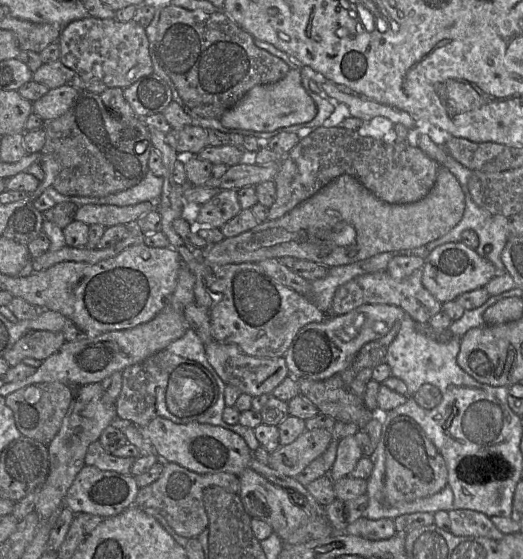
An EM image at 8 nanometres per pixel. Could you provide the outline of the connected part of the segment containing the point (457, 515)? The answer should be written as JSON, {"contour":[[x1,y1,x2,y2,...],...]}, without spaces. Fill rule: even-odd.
{"contour":[[451,509,449,532,455,536,481,536,500,540,504,534,497,529,490,518,481,512,469,509]]}

